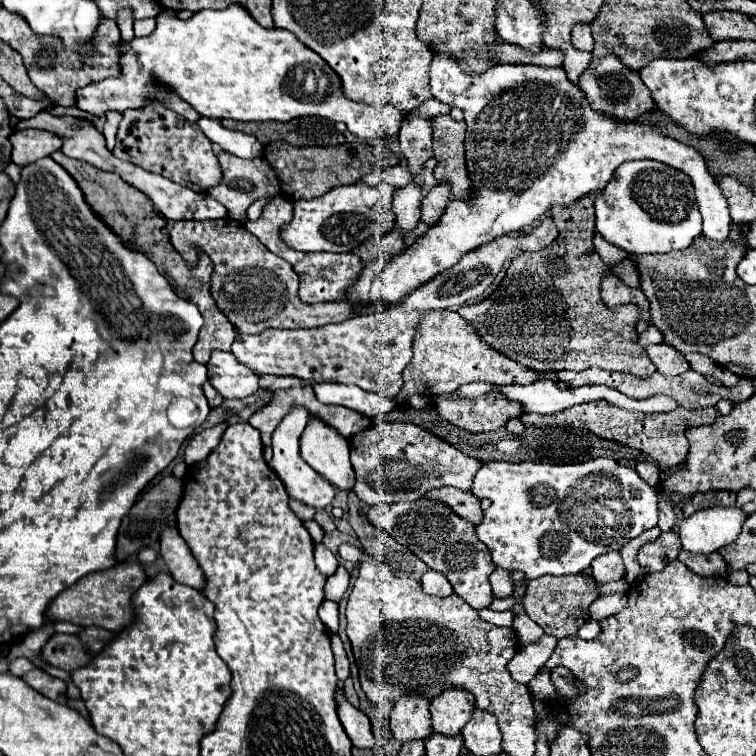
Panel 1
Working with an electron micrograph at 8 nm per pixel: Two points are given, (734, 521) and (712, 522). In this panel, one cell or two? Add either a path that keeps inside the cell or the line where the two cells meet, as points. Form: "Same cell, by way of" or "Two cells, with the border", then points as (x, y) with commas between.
Same cell, by way of (723, 523)

